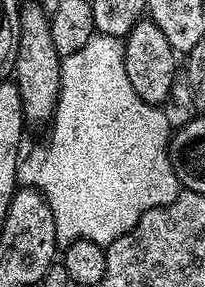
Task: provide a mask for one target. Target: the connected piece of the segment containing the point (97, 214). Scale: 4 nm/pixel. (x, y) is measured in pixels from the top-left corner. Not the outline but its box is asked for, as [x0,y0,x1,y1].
[17,33,179,248]

